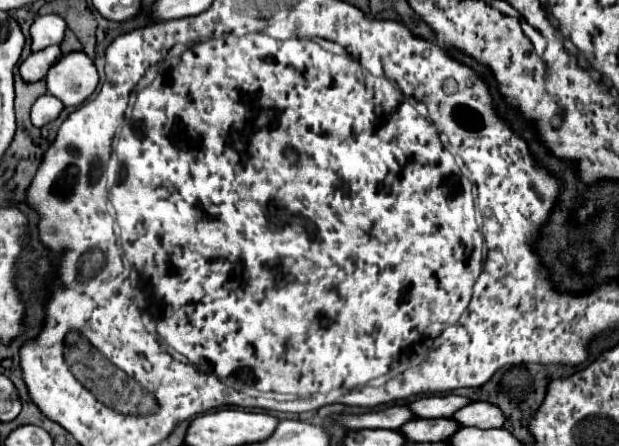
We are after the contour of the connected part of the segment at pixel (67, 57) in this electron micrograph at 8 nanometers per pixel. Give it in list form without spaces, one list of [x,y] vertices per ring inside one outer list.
[[[68,52],[50,68],[46,82],[48,92],[62,100],[64,106],[78,106],[96,90],[98,72],[84,52]]]

